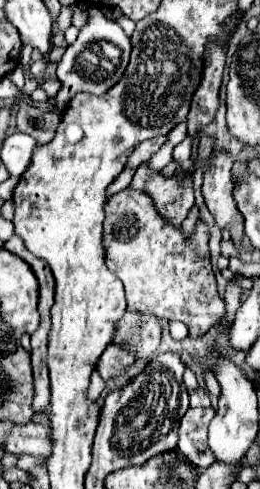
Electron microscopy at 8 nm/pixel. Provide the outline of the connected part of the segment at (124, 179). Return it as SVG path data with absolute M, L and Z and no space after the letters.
M125 169L125 171L121 171L121 175L109 185L109 189L107 189L107 197L111 197L111 195L115 195L115 193L119 193L121 189L125 189L129 183L131 183L131 177L133 177L133 169Z

